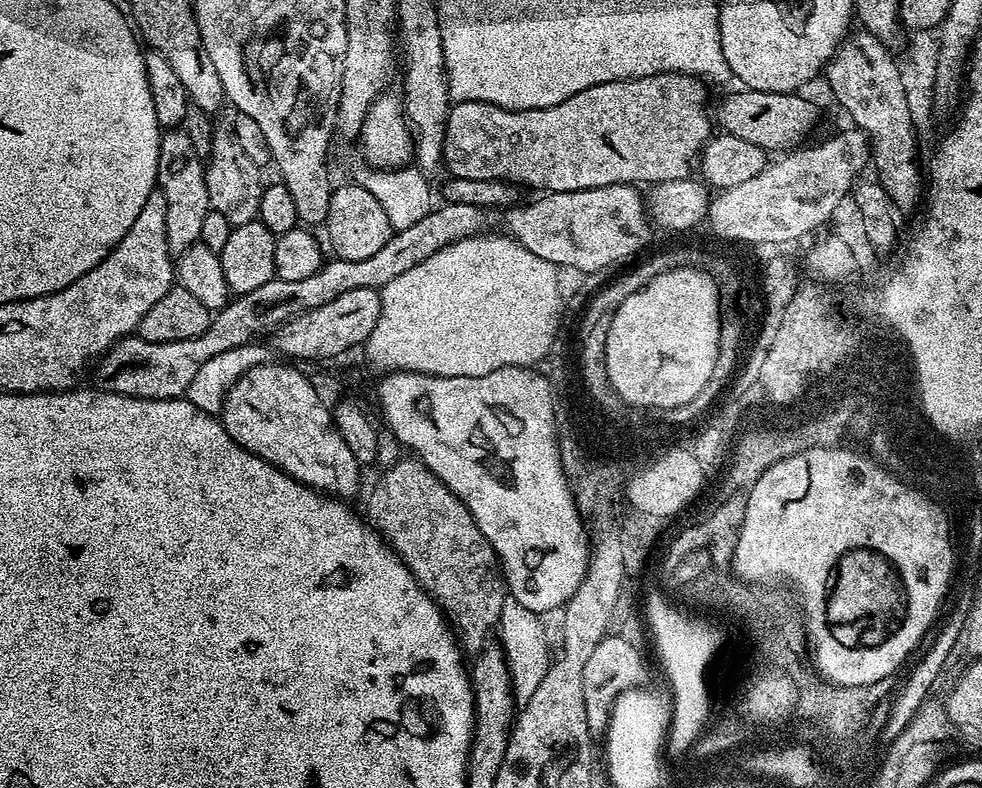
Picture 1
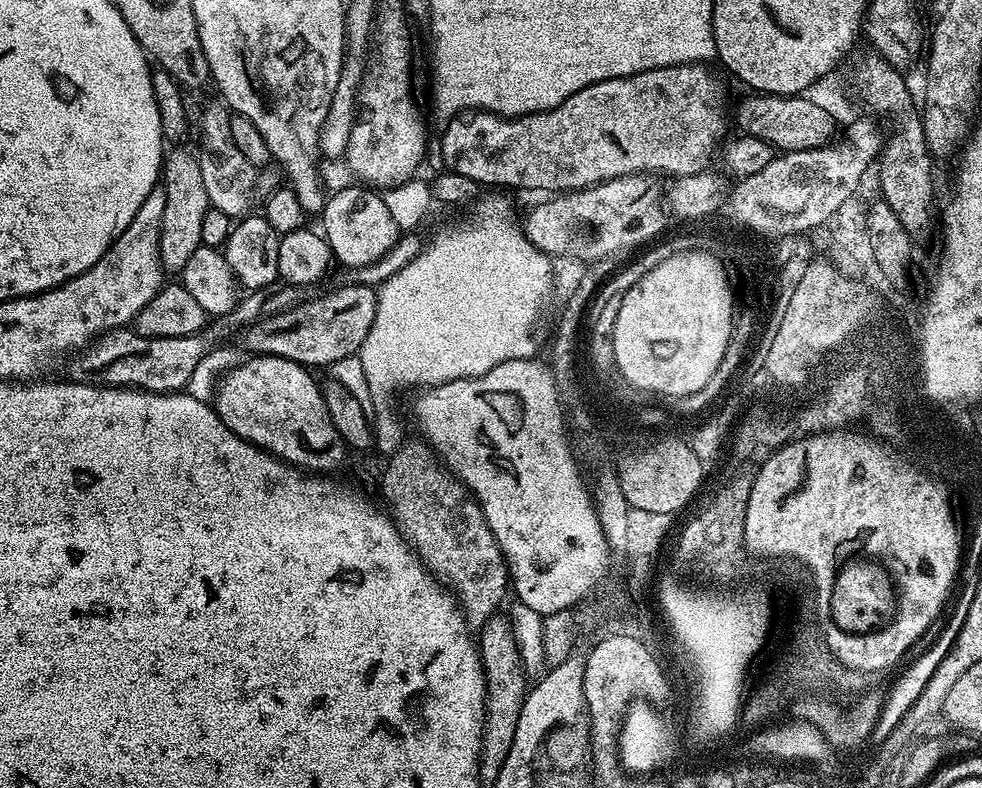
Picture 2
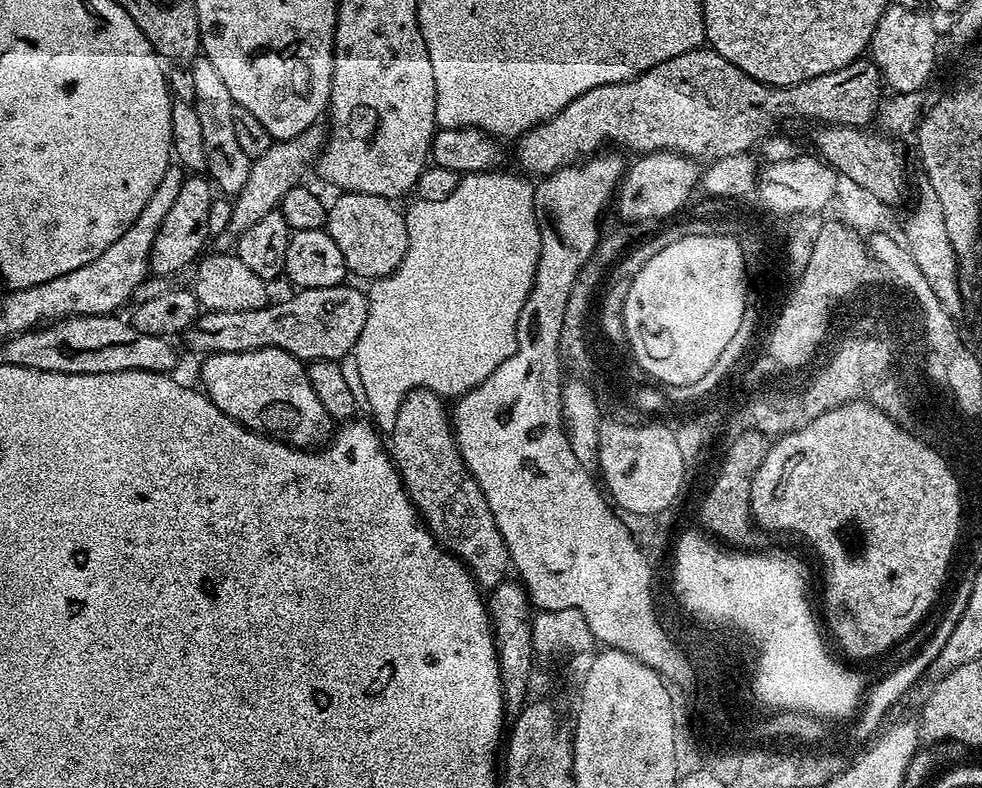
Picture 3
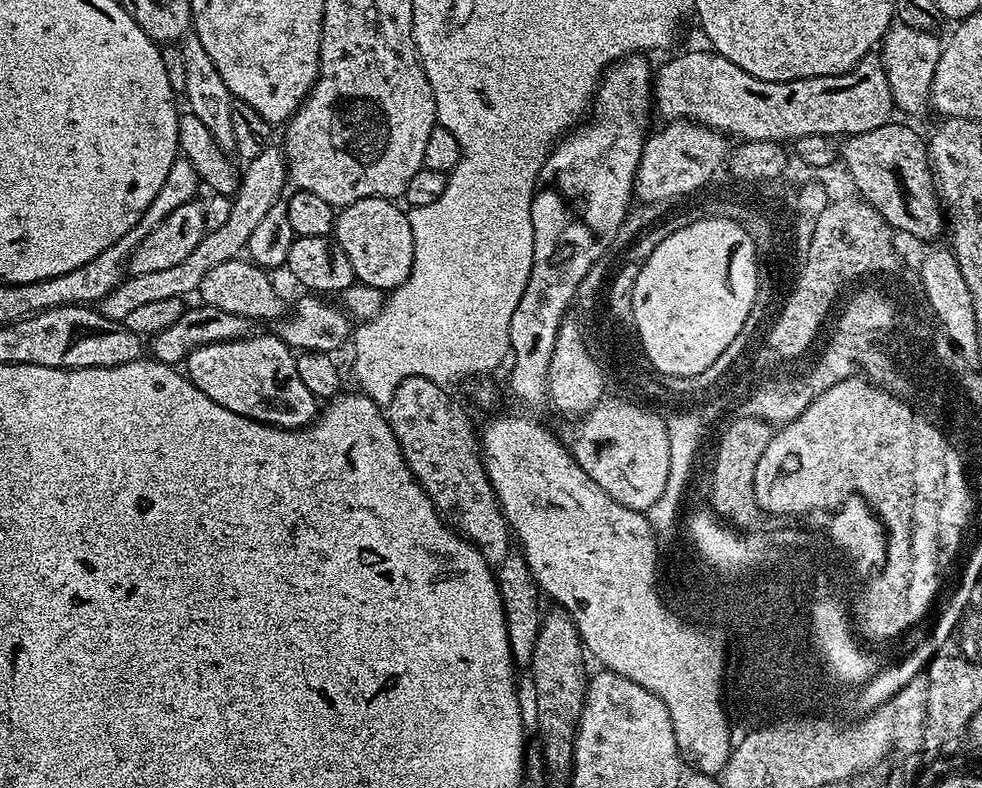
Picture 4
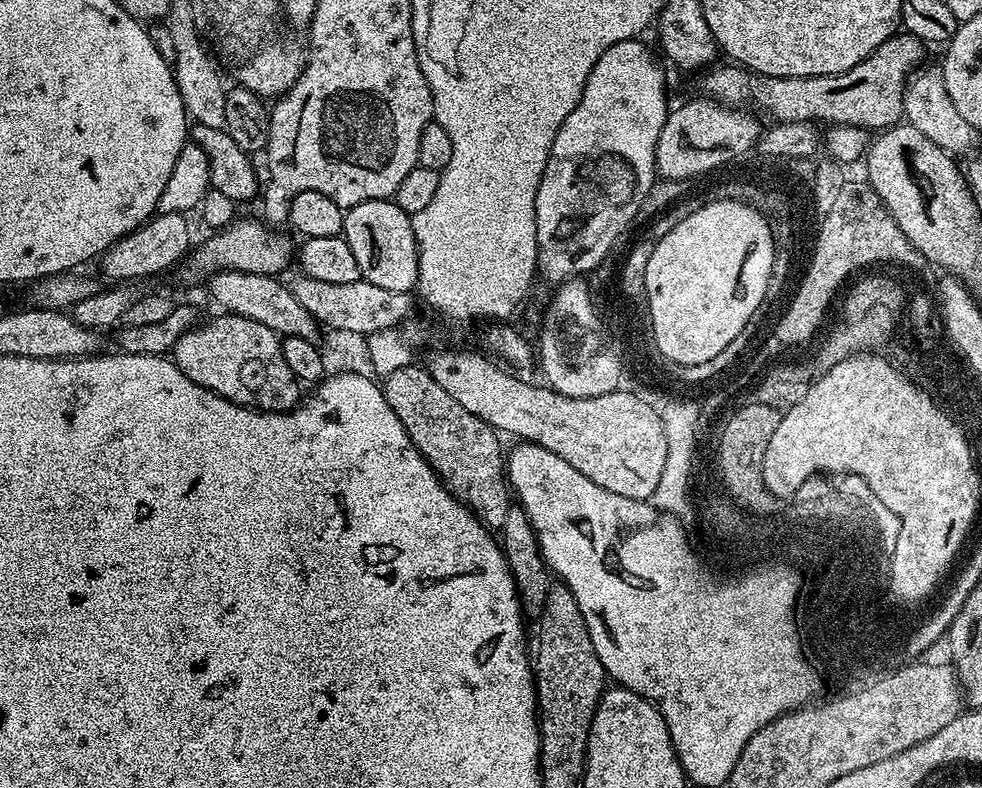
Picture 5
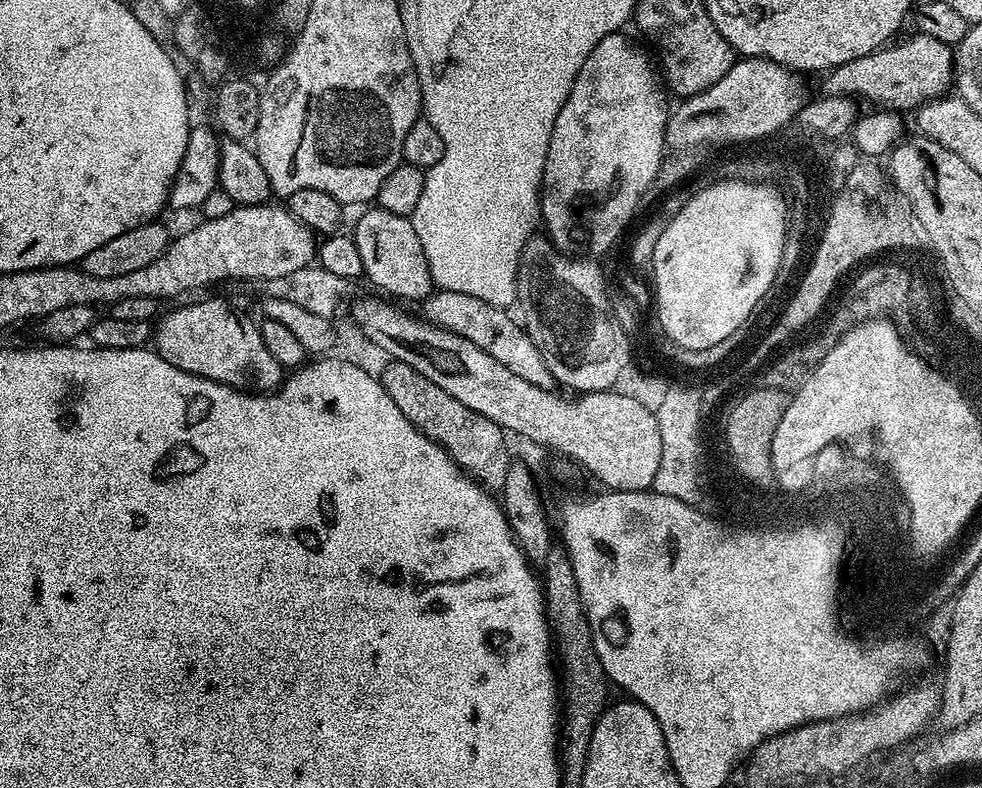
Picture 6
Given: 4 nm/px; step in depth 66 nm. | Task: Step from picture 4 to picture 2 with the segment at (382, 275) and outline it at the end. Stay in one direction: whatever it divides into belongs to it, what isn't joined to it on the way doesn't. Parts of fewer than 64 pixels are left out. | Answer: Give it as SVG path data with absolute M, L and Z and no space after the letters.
M368 186L344 188L327 197L324 201L322 235L328 241L335 263L345 264L349 270L370 266L378 262L396 244L402 235L402 229L394 222L386 207L383 195Z

